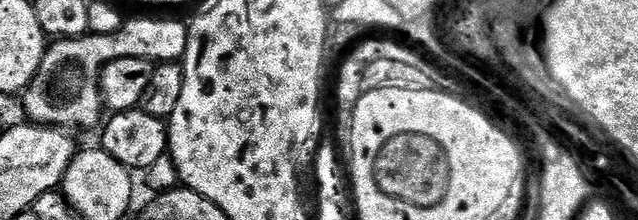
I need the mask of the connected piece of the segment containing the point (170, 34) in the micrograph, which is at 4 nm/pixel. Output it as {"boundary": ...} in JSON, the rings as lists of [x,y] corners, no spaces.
{"boundary":[[[136,18],[133,22],[125,21],[120,30],[113,34],[93,34],[83,38],[61,38],[53,41],[44,51],[43,64],[32,87],[23,95],[24,110],[35,125],[42,127],[74,130],[92,130],[100,122],[100,110],[105,109],[104,96],[100,92],[100,76],[109,62],[119,58],[147,58],[153,64],[165,62],[179,63],[186,52],[188,26],[185,23],[171,22],[168,18]]]}

